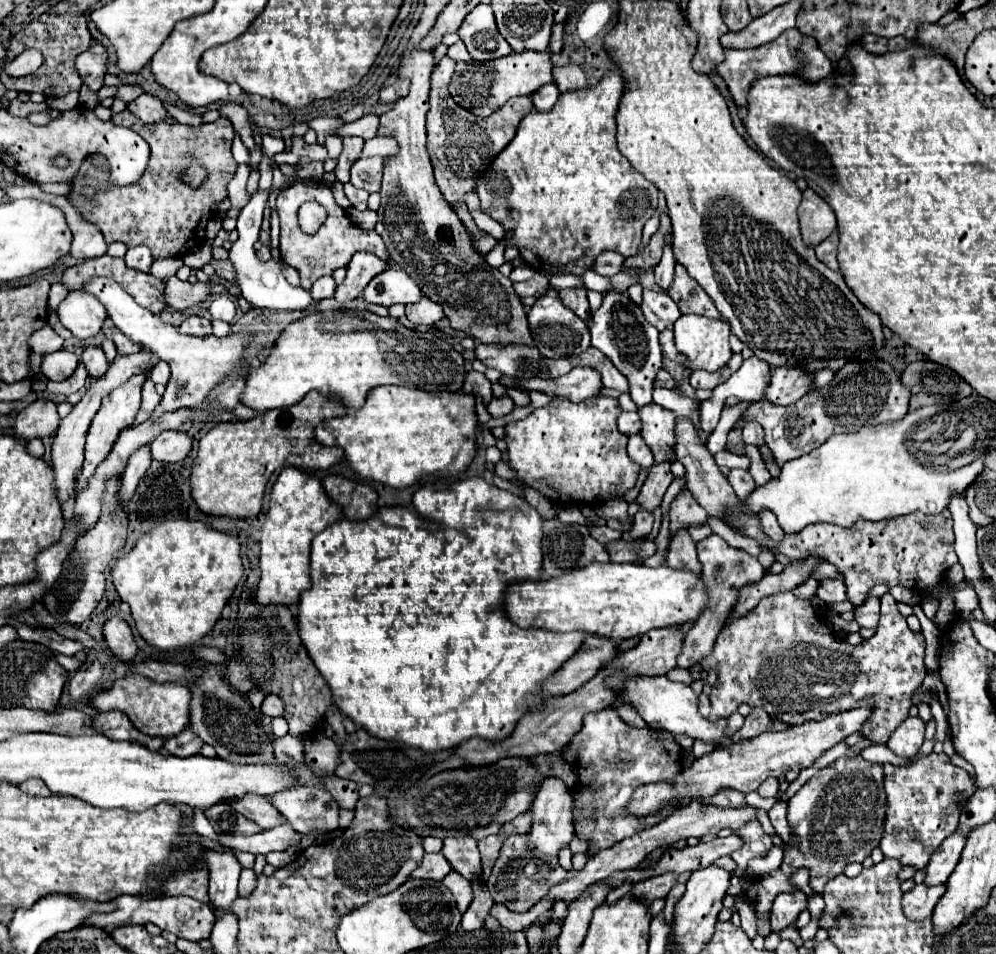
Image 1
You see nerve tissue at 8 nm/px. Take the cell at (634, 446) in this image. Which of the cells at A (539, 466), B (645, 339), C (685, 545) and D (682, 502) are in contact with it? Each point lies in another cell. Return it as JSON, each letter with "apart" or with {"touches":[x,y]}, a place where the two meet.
{"A":{"touches":[629,456]},"B":"apart","C":"apart","D":"apart"}

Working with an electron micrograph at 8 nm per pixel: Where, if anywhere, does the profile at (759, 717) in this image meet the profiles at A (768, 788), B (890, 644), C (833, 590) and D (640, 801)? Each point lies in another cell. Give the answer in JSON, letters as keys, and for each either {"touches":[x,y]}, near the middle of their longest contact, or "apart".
{"A":"apart","B":{"touches":[771,715]},"C":"apart","D":{"touches":[763,732]}}

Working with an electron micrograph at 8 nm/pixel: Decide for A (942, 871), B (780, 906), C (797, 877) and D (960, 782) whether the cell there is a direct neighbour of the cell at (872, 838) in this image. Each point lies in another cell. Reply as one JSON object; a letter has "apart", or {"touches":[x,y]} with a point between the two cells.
{"A":"apart","B":{"touches":[776,896]},"C":{"touches":[809,878]},"D":{"touches":[885,811]}}

